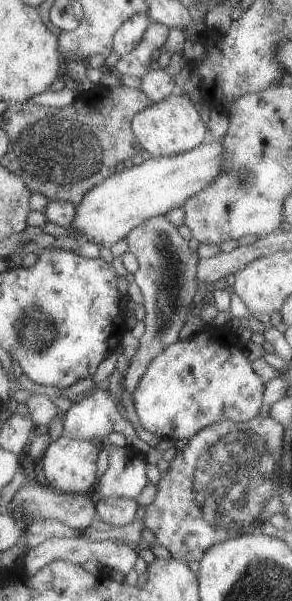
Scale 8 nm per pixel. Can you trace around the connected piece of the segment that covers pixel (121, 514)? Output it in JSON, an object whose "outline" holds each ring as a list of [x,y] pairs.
{"outline":[[[106,497],[95,499],[94,508],[102,522],[113,527],[123,527],[133,520],[137,504],[134,499]]]}

